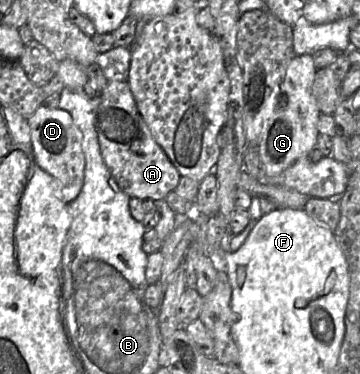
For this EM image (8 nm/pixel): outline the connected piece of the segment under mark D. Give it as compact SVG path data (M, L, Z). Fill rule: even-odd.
M44 105L28 118L28 124L36 164L57 181L60 197L70 204L80 193L84 182L85 156L81 131L67 111Z

